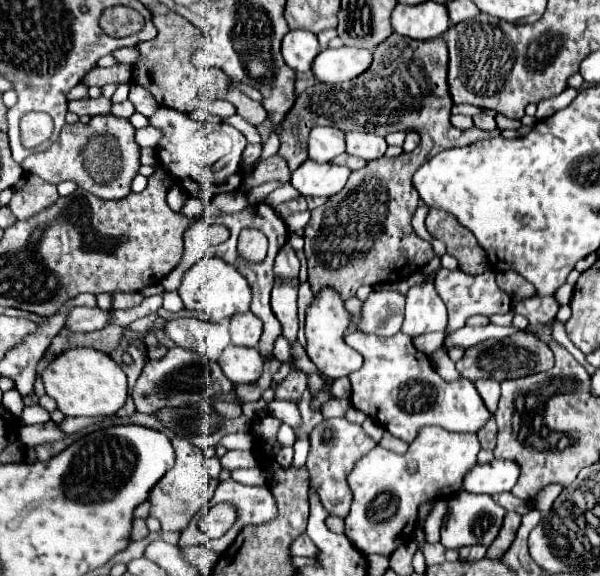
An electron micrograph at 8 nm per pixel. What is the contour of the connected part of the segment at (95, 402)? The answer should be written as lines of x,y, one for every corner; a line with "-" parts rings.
73,347
57,355
41,375
45,391
57,401
57,409
67,417
107,417
117,413
127,401
127,375
103,351

